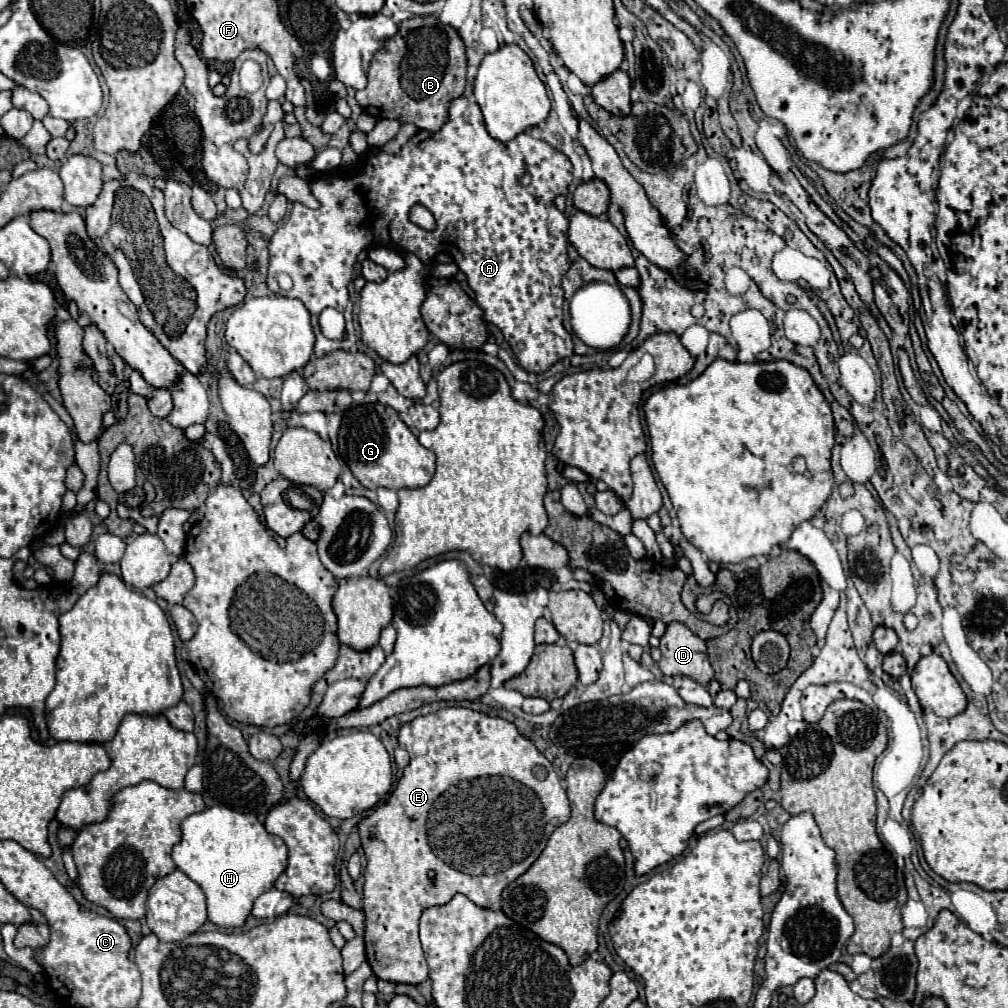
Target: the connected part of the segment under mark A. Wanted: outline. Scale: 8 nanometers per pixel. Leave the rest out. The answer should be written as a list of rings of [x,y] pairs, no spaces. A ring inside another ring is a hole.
[[[458,96],[450,102],[448,122],[438,132],[418,130],[400,150],[398,156],[390,156],[378,148],[372,148],[358,158],[356,166],[340,168],[336,174],[328,174],[312,180],[310,192],[322,206],[310,210],[302,204],[294,204],[288,222],[284,222],[268,242],[270,264],[268,264],[268,288],[284,298],[298,298],[312,314],[312,328],[316,334],[314,354],[320,358],[336,350],[354,350],[359,338],[353,324],[353,302],[348,285],[352,281],[352,266],[356,256],[372,246],[384,246],[394,252],[416,254],[424,264],[430,264],[438,254],[448,254],[454,264],[466,274],[468,286],[476,294],[476,304],[484,310],[484,322],[498,326],[518,358],[520,368],[528,374],[542,374],[556,362],[574,354],[572,336],[562,326],[562,304],[564,290],[560,286],[562,276],[570,268],[568,260],[568,218],[554,206],[558,194],[566,194],[572,184],[570,160],[546,144],[528,134],[518,134],[510,142],[498,142],[490,138],[482,124],[482,112],[474,100]],[[528,154],[528,170],[532,176],[530,186],[520,186],[518,176],[524,170]],[[414,204],[426,206],[436,218],[436,230],[426,232],[424,228],[408,220],[408,212]],[[286,272],[294,280],[292,290],[278,288],[276,274]],[[324,308],[336,308],[346,318],[346,338],[328,340],[318,328],[318,314]]]

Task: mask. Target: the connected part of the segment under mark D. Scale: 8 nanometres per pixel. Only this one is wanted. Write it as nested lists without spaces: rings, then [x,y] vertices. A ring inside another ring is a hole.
[[[670,622],[660,638],[660,670],[664,676],[688,676],[700,684],[714,678],[714,670],[706,656],[704,640],[698,640],[684,624]]]

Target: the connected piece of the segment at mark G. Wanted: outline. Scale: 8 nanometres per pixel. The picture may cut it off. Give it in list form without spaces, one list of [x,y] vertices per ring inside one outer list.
[[[362,404],[350,408],[340,424],[338,446],[342,460],[348,464],[358,482],[370,490],[378,488],[376,494],[382,510],[396,512],[398,494],[394,490],[422,488],[430,482],[436,470],[434,454],[418,442],[410,428],[400,420],[398,412],[382,404]]]

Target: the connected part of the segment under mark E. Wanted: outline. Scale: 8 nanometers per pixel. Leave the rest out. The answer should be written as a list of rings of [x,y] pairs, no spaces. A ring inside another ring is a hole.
[[[442,708],[434,714],[428,716],[418,716],[416,720],[400,726],[398,730],[398,742],[402,748],[408,750],[410,754],[410,764],[404,768],[402,778],[396,784],[396,790],[392,792],[392,796],[388,798],[386,804],[378,806],[370,816],[362,818],[358,822],[358,832],[361,840],[361,848],[364,848],[366,854],[366,870],[364,870],[364,914],[366,914],[366,934],[364,934],[364,942],[366,942],[366,960],[372,966],[374,974],[382,980],[388,982],[406,982],[406,984],[422,984],[428,978],[428,964],[424,958],[424,952],[420,948],[420,940],[418,940],[418,918],[420,912],[424,908],[436,906],[436,904],[446,904],[450,902],[450,898],[454,894],[466,894],[472,902],[476,902],[478,906],[496,906],[500,900],[502,890],[516,880],[518,876],[522,876],[540,856],[540,852],[544,850],[548,836],[570,818],[570,802],[566,798],[566,790],[560,784],[560,778],[556,776],[552,764],[536,750],[536,746],[522,738],[520,732],[516,730],[516,726],[512,722],[506,722],[502,718],[496,716],[488,716],[482,712],[474,712],[468,708]],[[428,870],[434,872],[434,878],[428,876]]]

